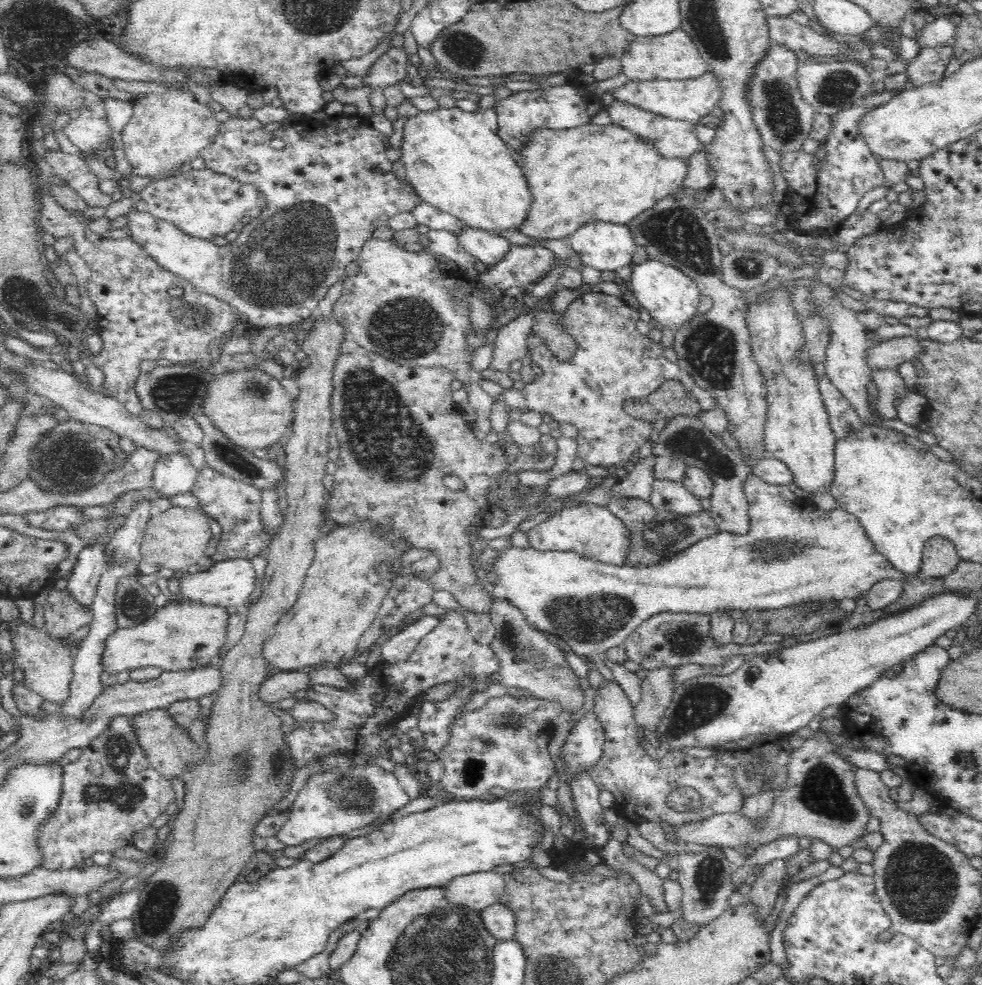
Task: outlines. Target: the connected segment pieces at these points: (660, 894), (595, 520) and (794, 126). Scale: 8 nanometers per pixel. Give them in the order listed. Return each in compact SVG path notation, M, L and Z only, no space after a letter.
M631 860L630 868L627 871L632 871L634 877L638 879L642 892L649 898L648 901L652 905L652 908L654 908L654 912L664 914L664 912L669 911L663 878L660 878L655 871L650 871L633 860Z
M582 504L576 508L566 508L532 528L528 536L531 546L540 552L573 551L587 559L616 566L628 565L628 558L632 552L632 531L606 505Z
M772 46L768 58L758 66L756 78L752 80L750 103L754 109L754 121L764 137L764 143L778 154L794 154L802 150L804 142L810 138L817 112L803 100L797 85L795 52L787 47Z

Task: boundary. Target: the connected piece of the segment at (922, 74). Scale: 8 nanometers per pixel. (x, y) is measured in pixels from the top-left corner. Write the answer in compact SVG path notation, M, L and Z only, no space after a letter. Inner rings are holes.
M922 48L920 56L908 62L906 73L912 88L942 82L952 55L952 48Z

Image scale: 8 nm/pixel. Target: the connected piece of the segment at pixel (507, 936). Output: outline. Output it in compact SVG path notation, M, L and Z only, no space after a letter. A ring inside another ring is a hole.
M497 902L478 912L483 927L497 942L506 942L513 938L515 933L515 919L512 911Z

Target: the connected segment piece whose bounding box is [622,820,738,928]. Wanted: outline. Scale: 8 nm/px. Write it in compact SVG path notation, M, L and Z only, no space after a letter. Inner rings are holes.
M622 820L622 824L628 829L627 844L659 860L668 862L671 871L679 873L680 884L683 888L683 897L680 904L682 910L682 924L684 928L706 928L716 918L720 918L730 908L730 896L734 894L734 875L737 866L726 859L724 853L718 847L709 848L700 854L673 854L658 850L652 843L644 839L638 828L630 821Z

